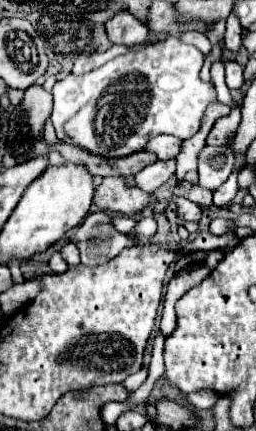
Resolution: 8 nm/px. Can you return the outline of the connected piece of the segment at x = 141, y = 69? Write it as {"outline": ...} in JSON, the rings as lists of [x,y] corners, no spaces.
{"outline":[[[167,36],[167,40],[153,44],[143,52],[117,56],[87,74],[65,76],[53,86],[51,122],[55,126],[57,138],[63,142],[77,144],[105,158],[121,158],[139,152],[149,142],[149,138],[157,134],[171,134],[179,140],[191,138],[199,132],[207,106],[217,102],[213,82],[203,82],[199,76],[203,68],[203,58],[203,52],[199,52],[195,46],[183,44],[175,36]]]}

